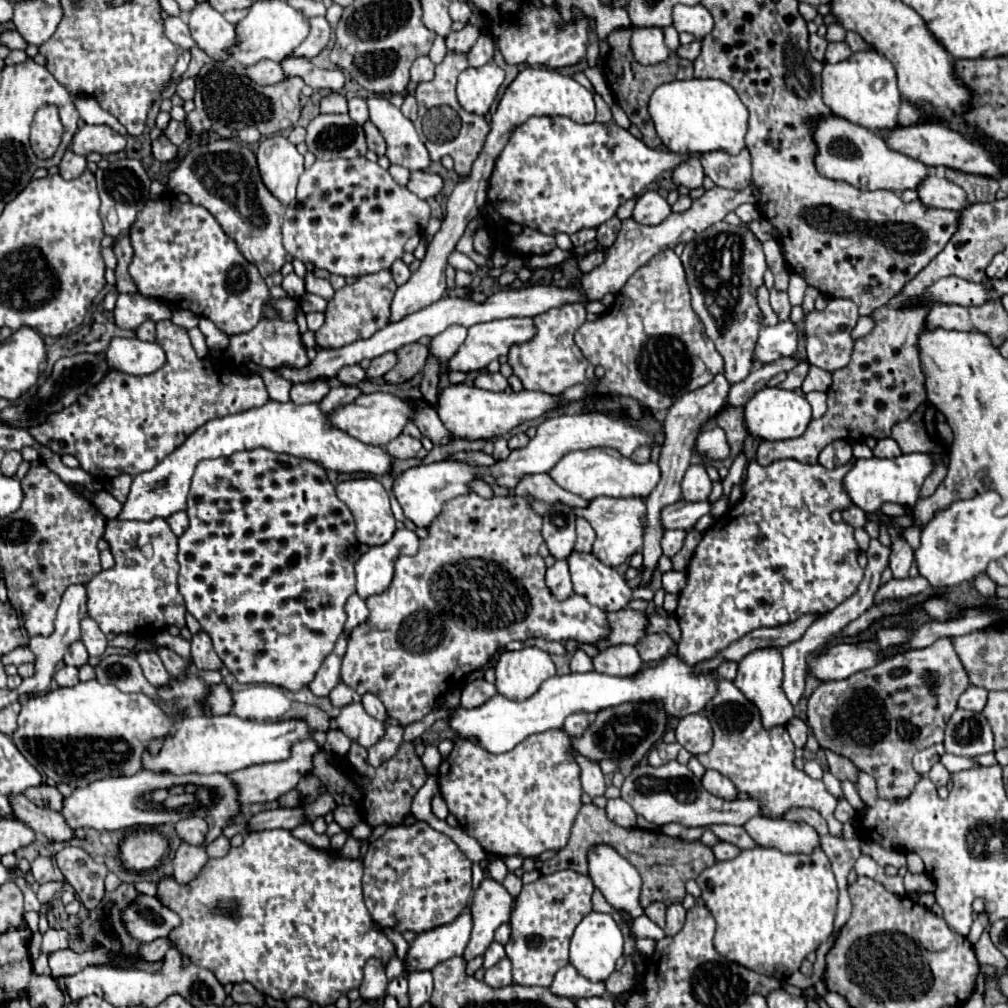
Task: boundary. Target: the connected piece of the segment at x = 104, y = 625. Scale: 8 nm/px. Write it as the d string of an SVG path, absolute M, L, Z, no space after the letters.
M108 520L104 538L110 542L110 550L114 554L116 564L110 570L102 570L86 584L88 596L88 616L98 622L102 632L114 634L132 634L136 638L152 638L166 626L184 628L186 608L184 598L178 592L178 536L170 530L166 520L150 520L142 524L140 520Z

